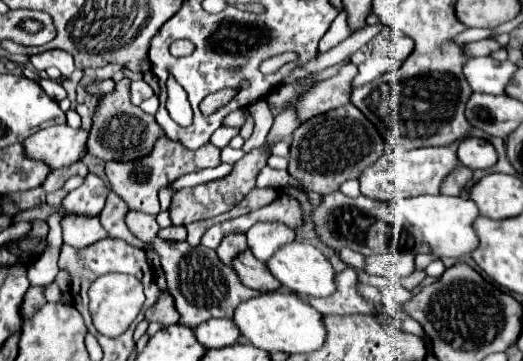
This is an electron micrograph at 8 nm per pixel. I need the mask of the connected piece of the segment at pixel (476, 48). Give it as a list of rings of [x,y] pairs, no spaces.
[[[478,40],[478,42],[470,42],[468,46],[464,46],[464,52],[470,56],[490,56],[494,50],[502,48],[496,40]]]

